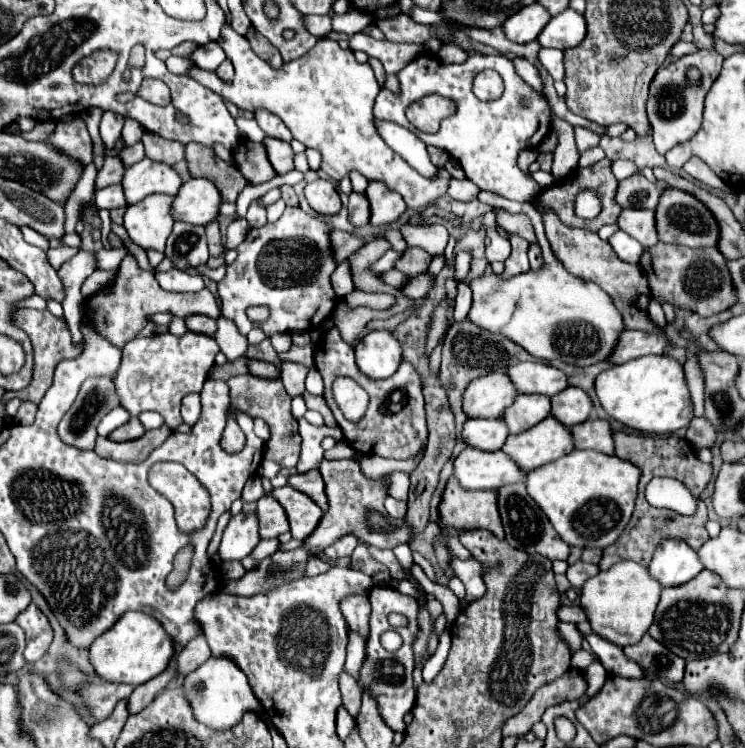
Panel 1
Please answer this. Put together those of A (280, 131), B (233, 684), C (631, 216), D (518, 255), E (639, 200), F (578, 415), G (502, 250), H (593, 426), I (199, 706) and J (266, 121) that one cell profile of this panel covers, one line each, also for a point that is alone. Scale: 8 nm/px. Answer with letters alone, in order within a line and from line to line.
A J
B I
C
D
E
F
G
H

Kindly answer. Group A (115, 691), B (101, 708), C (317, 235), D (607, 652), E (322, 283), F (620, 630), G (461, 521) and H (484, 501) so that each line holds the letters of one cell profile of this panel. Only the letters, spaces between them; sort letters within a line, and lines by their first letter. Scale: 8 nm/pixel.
A B
C E
D
F
G H

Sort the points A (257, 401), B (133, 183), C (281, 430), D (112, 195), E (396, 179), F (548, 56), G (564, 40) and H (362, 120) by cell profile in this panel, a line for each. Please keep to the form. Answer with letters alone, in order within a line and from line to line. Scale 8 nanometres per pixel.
A C
B
D
E H
F
G

